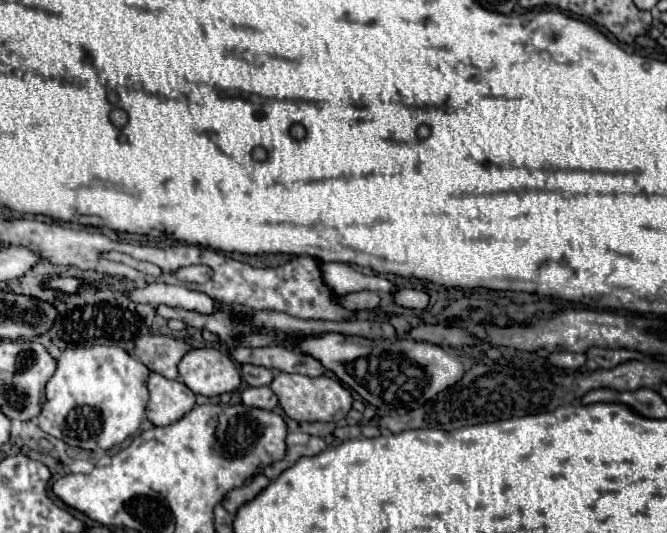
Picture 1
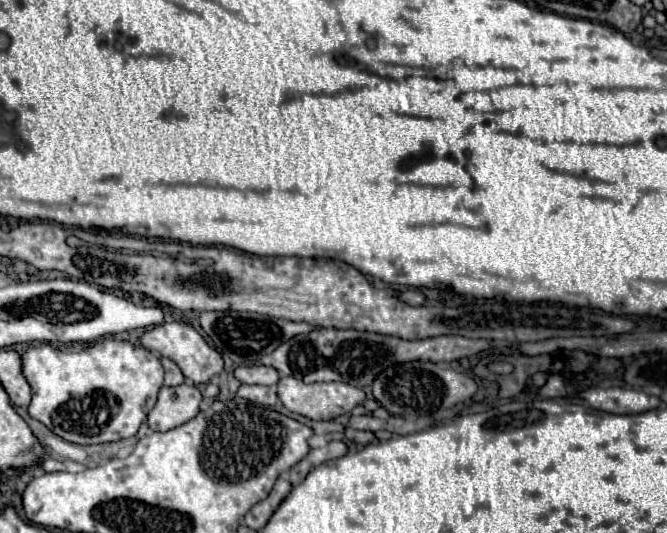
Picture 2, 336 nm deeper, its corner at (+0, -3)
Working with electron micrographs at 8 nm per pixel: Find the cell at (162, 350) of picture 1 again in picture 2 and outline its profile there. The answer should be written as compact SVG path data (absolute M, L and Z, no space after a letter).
M160 357L162 359L162 365L166 369L166 377L164 377L164 385L180 385L184 383L184 375L182 371L178 369L178 365L166 357Z

